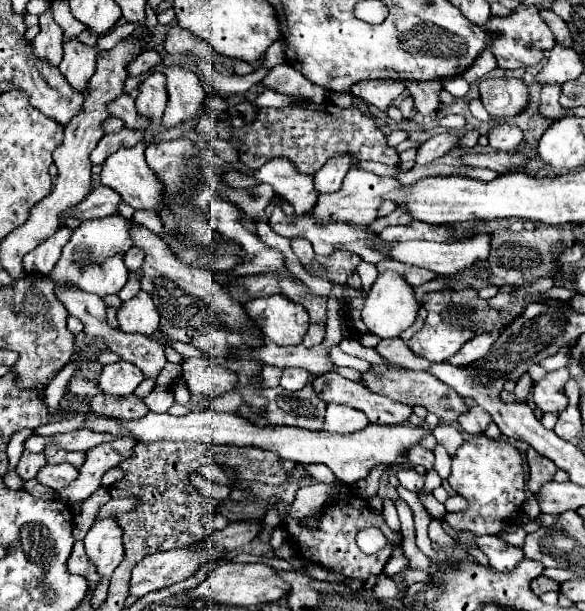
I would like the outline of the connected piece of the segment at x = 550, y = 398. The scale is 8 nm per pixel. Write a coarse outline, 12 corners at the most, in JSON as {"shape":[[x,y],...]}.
{"shape":[[569,371],[547,373],[531,397],[543,411],[561,413],[569,399]]}

